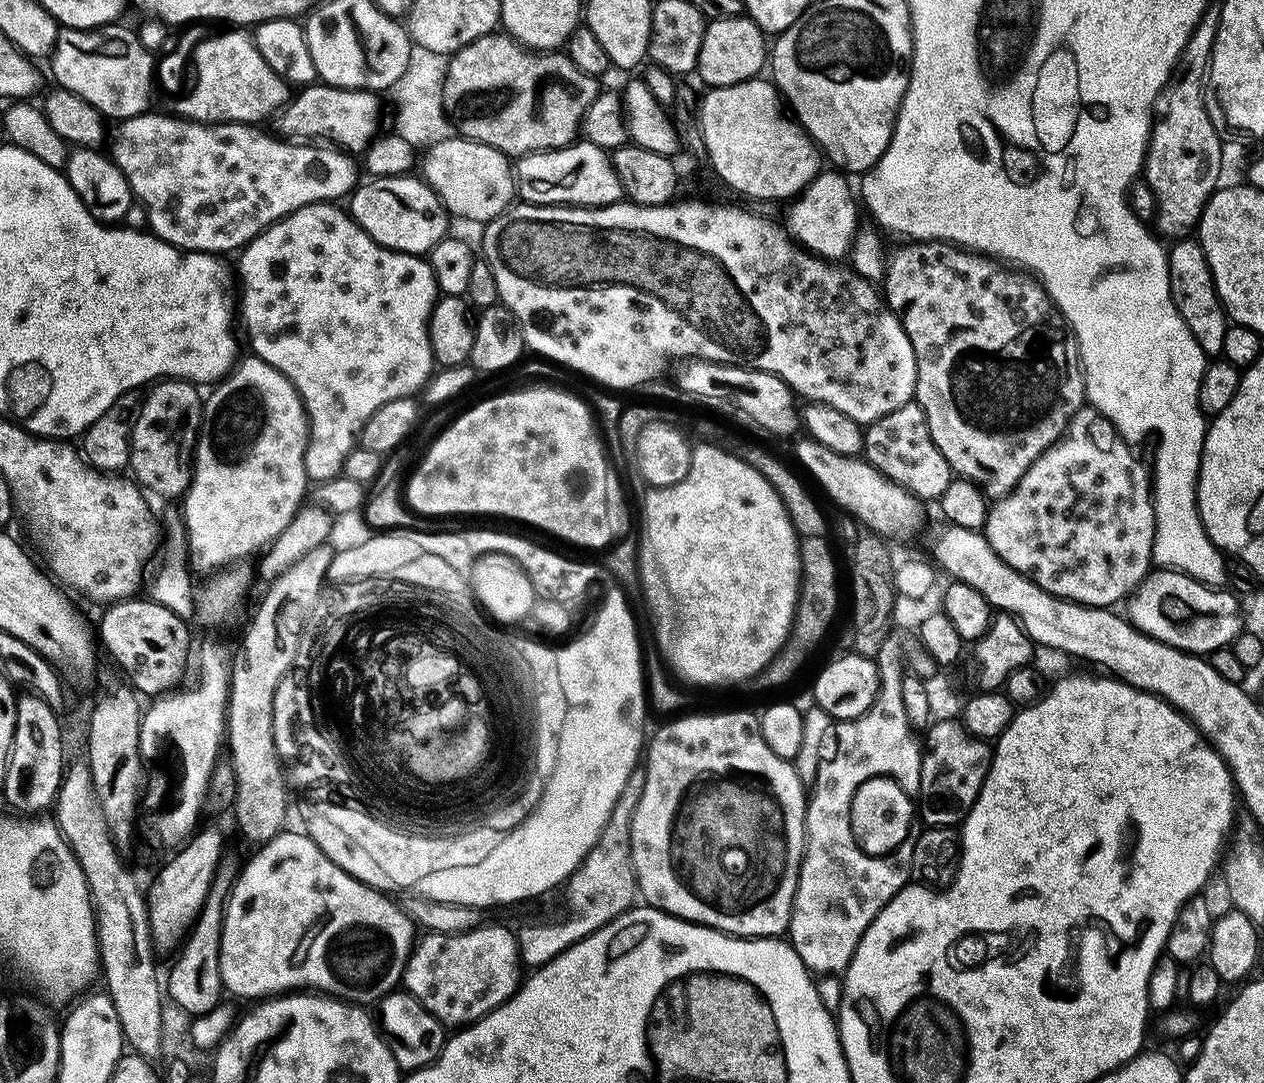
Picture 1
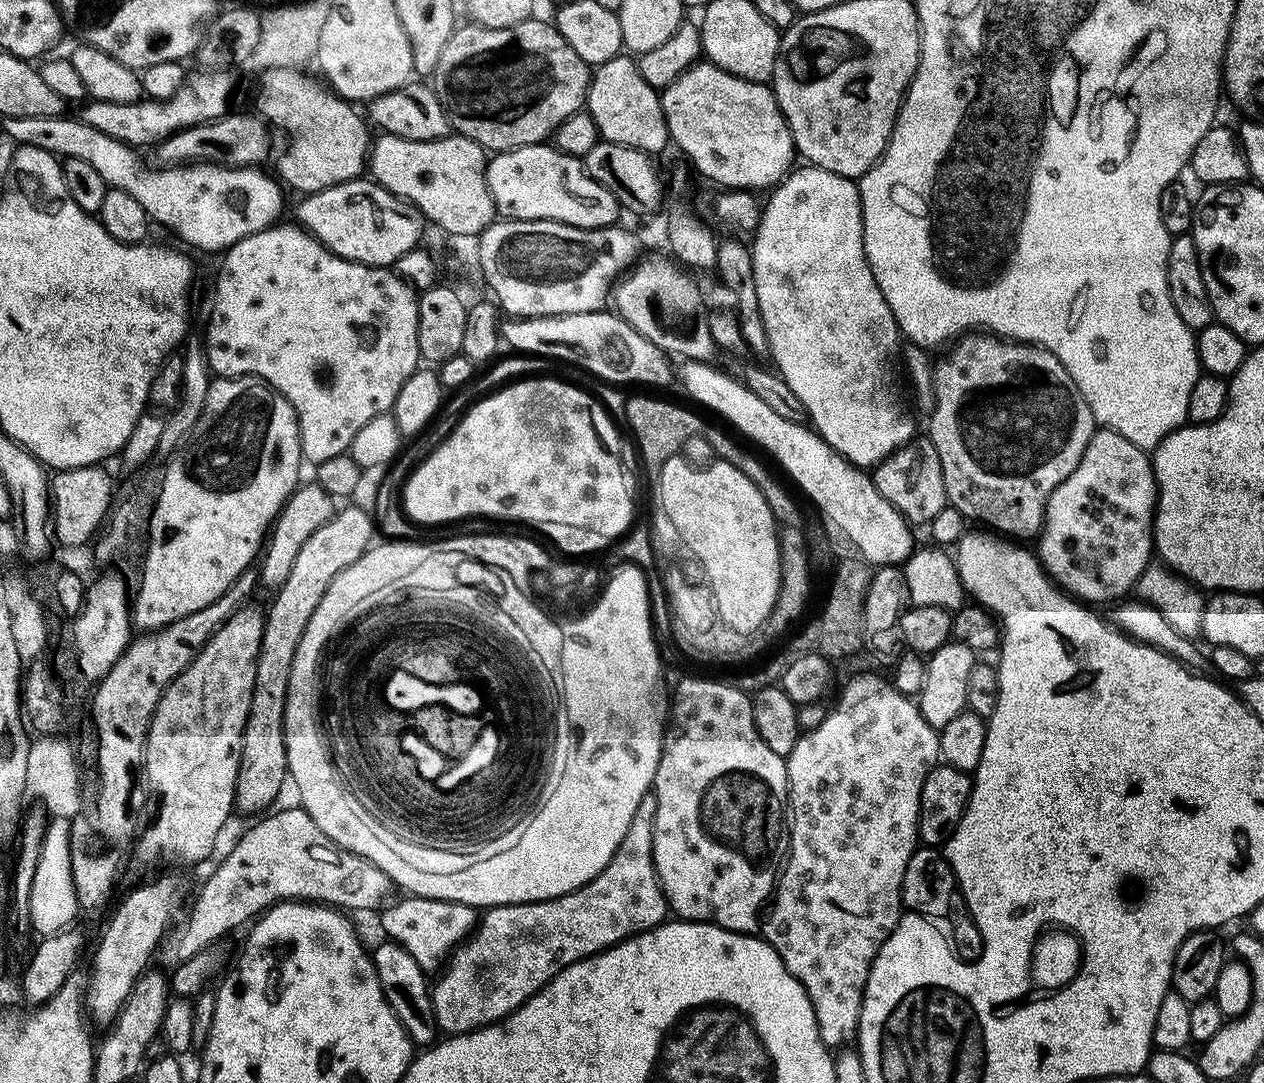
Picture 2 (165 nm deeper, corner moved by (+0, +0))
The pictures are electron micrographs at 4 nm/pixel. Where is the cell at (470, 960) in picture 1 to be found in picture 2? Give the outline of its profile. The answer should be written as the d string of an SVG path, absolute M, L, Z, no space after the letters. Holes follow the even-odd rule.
M409 895L408 900L401 904L385 907L379 913L378 919L384 927L389 941L401 944L410 958L422 966L426 974L433 974L448 960L448 955L455 953L465 940L476 931L478 927L477 909L465 904L454 902L438 902L418 895Z

